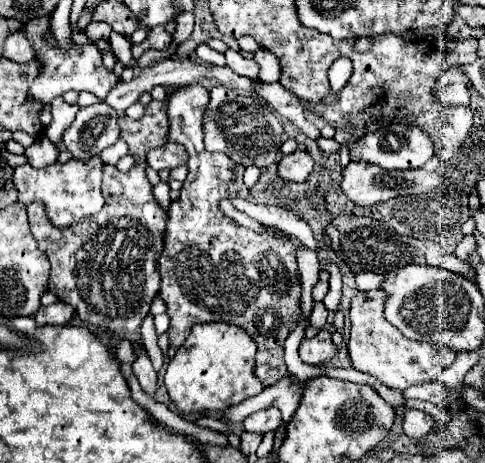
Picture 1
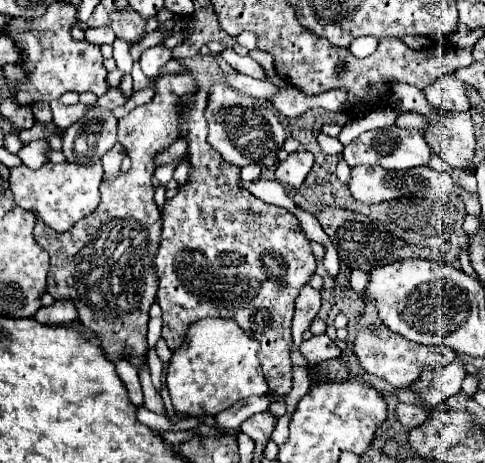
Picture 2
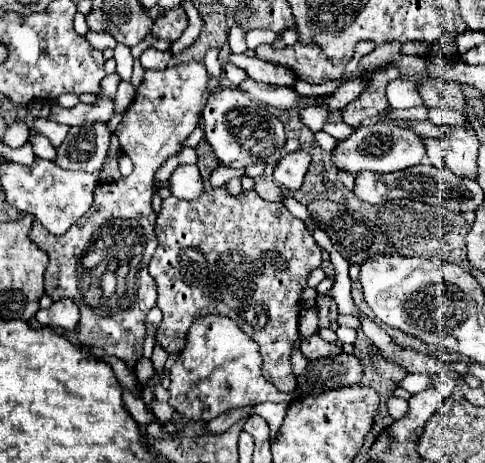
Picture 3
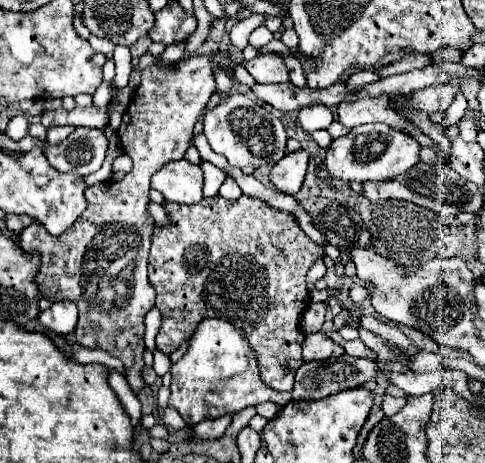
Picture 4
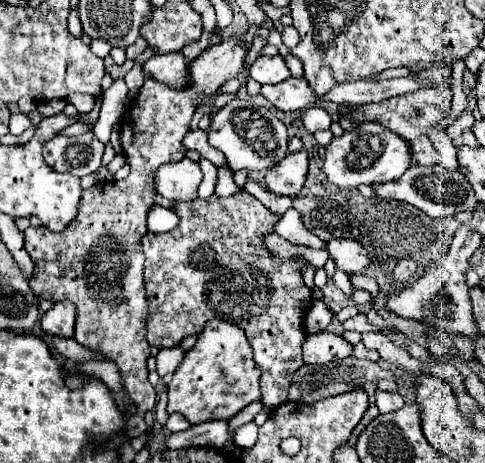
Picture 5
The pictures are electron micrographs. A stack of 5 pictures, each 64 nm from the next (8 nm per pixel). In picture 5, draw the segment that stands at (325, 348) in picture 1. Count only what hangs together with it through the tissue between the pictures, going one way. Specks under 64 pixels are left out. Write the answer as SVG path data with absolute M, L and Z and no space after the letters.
M332 332L308 334L304 340L304 362L306 364L328 364L352 356L352 344Z

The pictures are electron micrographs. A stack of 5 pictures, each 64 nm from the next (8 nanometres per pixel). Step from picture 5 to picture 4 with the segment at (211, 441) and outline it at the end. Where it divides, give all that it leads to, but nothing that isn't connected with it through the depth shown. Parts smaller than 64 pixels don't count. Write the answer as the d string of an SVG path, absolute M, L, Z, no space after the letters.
M222 416L216 420L208 420L208 422L200 422L192 428L192 440L218 440L224 436L224 430L228 428L232 416Z

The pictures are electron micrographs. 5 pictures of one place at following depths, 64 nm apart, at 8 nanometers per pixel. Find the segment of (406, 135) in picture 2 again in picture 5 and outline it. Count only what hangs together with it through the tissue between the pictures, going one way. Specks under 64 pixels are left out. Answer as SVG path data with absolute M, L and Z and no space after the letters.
M364 124L352 132L344 132L342 136L334 138L326 146L324 174L332 184L354 190L360 184L392 182L392 180L400 178L410 164L412 164L410 148L398 134L386 130L378 124Z

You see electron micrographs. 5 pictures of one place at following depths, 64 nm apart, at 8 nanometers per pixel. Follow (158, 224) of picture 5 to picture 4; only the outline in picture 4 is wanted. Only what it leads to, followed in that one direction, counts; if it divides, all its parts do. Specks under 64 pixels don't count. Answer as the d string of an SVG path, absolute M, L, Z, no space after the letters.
M150 202L150 204L148 204L148 214L152 216L152 220L154 220L154 224L156 224L156 226L158 226L158 224L160 224L160 226L166 226L166 224L170 222L166 208L164 208L164 206L160 206L160 204Z

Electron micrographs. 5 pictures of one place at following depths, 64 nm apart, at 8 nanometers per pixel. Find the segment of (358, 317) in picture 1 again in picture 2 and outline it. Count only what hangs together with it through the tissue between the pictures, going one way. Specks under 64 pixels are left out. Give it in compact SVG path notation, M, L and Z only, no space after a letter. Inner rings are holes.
M364 298L364 302L366 302L366 308L364 308L364 316L360 318L360 332L356 336L354 352L360 358L360 366L366 372L390 382L394 388L408 388L412 382L416 382L420 378L422 366L432 364L432 366L440 368L440 366L450 364L456 358L456 354L448 346L442 346L442 344L440 346L422 346L422 344L416 344L416 342L410 342L410 340L402 338L396 332L390 332L380 322L380 318L376 314L376 308L370 304L370 300ZM370 326L376 326L378 336L370 334Z

